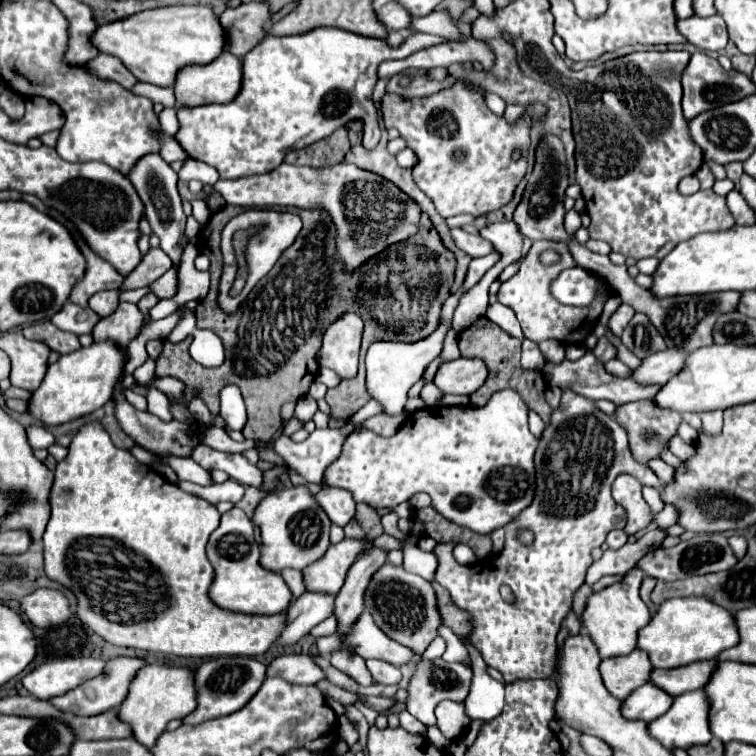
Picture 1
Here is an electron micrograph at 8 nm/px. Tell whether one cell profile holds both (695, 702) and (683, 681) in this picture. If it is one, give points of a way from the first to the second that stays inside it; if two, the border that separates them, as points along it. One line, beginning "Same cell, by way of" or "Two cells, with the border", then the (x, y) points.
Two cells, with the border (674, 697), (679, 696), (680, 694), (685, 694), (691, 691), (702, 689)

